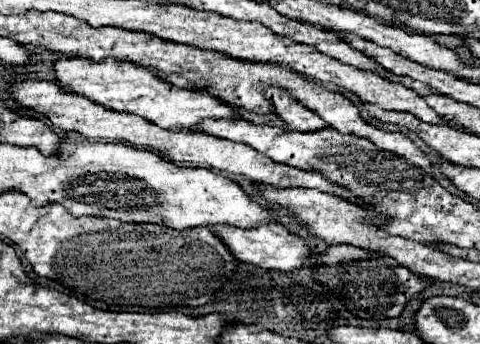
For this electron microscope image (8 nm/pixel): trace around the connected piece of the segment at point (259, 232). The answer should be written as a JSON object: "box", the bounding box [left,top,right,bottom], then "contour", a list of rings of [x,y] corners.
{"box":[211,223,309,271],"contour":[[[261,223],[253,229],[241,229],[241,227],[211,227],[211,231],[227,245],[227,249],[235,255],[237,261],[253,263],[263,269],[279,269],[279,271],[295,271],[303,265],[303,261],[309,257],[307,245],[303,245],[303,239],[289,233],[279,223]]]}

